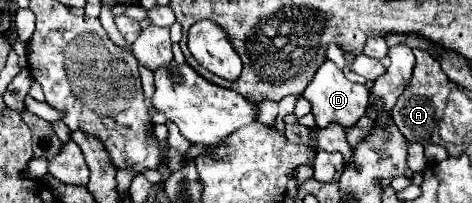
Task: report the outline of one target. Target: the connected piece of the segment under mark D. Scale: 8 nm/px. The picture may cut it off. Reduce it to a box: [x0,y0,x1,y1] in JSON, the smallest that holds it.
[302,60,368,128]

